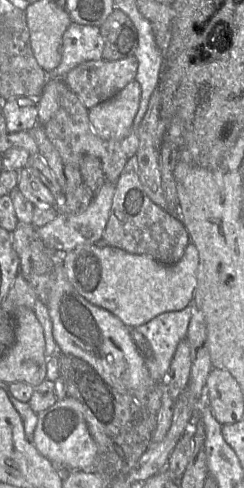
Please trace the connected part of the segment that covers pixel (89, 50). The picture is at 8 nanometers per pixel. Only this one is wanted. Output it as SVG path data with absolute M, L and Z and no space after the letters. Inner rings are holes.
M71 22L62 36L61 61L48 73L49 77L63 78L78 64L102 59L103 39L98 26Z

